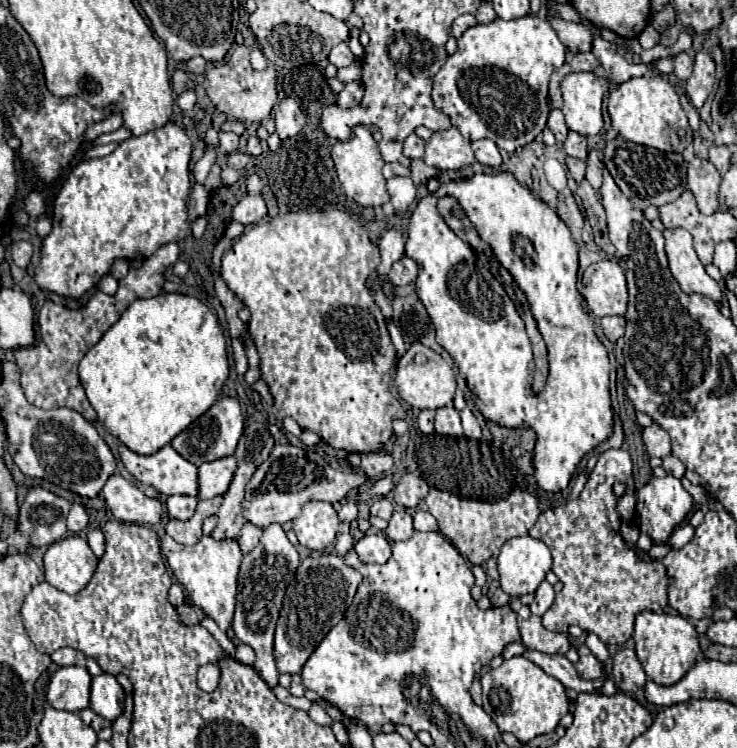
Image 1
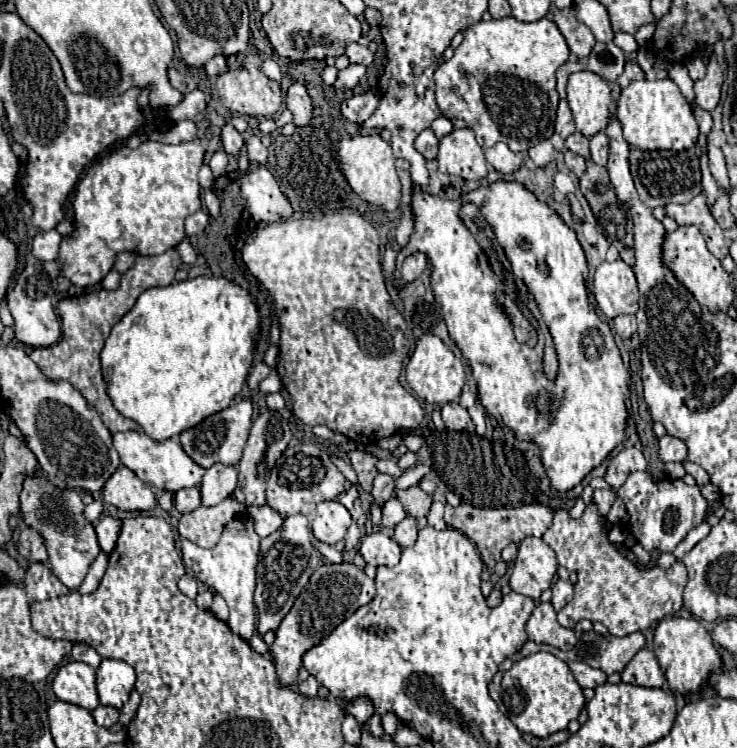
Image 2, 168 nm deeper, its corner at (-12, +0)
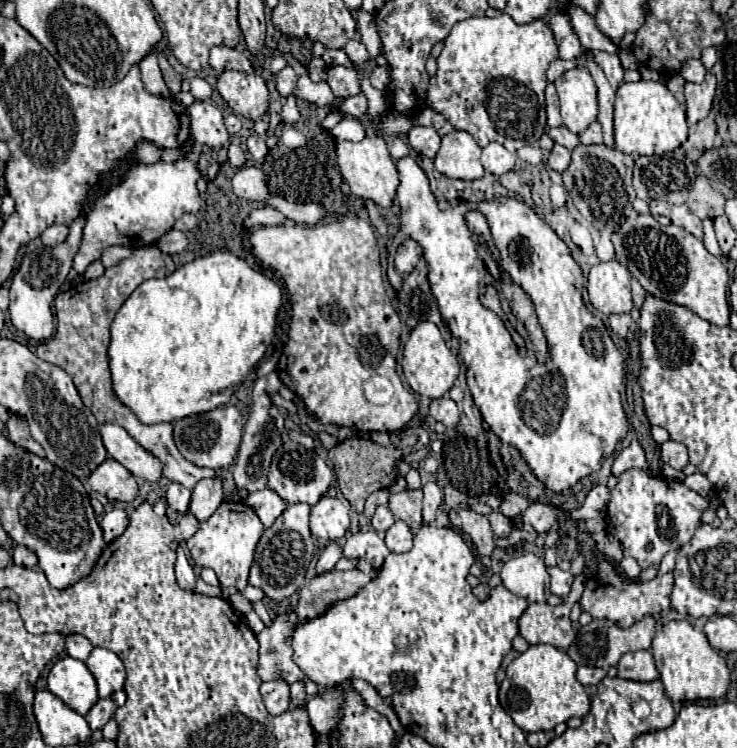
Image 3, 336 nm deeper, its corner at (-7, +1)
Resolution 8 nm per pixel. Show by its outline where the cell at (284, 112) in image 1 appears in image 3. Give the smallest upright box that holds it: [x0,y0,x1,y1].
[275,66,297,96]

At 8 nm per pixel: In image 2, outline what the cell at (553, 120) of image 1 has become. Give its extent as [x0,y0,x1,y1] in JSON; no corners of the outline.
[556,101,576,139]

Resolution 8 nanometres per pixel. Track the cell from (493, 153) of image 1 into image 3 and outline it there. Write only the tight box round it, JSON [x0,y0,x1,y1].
[481,142,517,176]

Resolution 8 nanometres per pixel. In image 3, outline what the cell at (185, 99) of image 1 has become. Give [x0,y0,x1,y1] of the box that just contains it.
[191,78,213,100]

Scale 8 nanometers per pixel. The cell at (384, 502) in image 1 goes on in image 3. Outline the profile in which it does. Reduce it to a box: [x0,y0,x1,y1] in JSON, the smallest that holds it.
[371,506,395,534]

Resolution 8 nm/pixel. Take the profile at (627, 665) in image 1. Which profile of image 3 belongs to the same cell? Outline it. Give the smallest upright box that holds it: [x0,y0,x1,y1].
[617,650,659,682]

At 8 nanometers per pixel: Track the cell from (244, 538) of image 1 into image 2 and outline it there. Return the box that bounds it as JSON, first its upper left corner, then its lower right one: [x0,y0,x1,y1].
[248,505,282,537]

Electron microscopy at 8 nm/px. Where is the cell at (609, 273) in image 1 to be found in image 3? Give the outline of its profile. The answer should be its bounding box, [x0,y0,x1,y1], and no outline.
[587,260,631,314]

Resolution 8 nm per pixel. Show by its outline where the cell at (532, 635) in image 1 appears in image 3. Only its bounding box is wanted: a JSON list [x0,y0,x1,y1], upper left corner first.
[519,576,585,650]

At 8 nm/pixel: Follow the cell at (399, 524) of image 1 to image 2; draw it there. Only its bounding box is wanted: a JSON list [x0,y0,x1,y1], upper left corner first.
[394,515,418,547]

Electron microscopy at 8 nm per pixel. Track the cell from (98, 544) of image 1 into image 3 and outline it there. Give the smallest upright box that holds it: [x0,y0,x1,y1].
[101,508,129,542]

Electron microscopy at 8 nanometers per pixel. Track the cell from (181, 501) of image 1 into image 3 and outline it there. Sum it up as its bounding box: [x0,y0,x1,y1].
[165,484,191,514]

